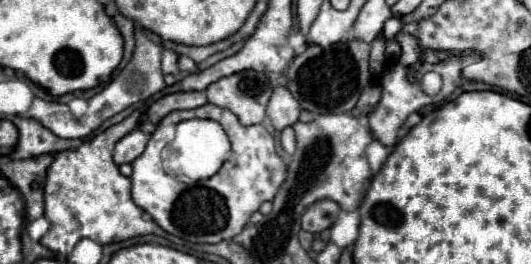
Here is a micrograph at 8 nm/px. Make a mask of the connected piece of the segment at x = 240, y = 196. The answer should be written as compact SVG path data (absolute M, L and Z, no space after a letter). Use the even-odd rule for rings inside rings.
M203 105L191 111L173 111L169 113L151 135L141 157L133 161L131 175L131 193L137 207L151 215L151 219L171 235L177 235L191 243L219 243L233 239L249 223L251 215L265 201L273 201L279 185L287 179L287 165L275 151L273 135L265 125L241 125L239 119L229 111L217 105ZM185 119L211 119L223 125L231 141L231 157L223 167L209 179L191 185L177 181L167 175L161 165L161 149L175 137L175 125Z

